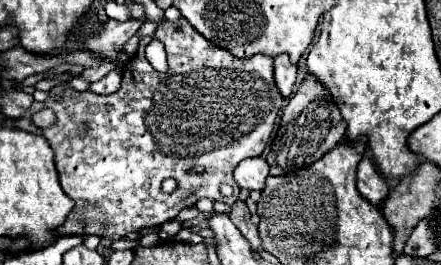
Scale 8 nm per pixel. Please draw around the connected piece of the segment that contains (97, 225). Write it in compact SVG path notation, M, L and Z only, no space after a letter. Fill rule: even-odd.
M182 16L176 22L162 20L156 34L168 54L168 72L156 72L144 58L144 48L150 44L150 36L140 40L140 46L132 58L128 58L122 72L122 86L118 92L100 96L90 90L78 92L68 88L68 84L58 84L48 94L46 102L34 102L22 118L16 120L16 128L26 130L26 120L42 108L52 108L58 116L58 124L42 130L54 150L54 164L58 170L58 180L62 190L76 202L72 212L62 226L62 236L96 234L100 238L118 240L128 232L138 232L142 228L162 226L178 216L180 210L194 206L200 198L212 198L232 206L238 200L238 184L232 178L234 168L252 156L260 156L274 128L278 110L284 100L274 84L272 58L252 56L248 60L232 60L228 52L208 44L188 20ZM204 166L206 172L196 174L194 168ZM174 178L178 188L172 194L162 192L162 182ZM228 184L234 188L232 196L222 196L220 186Z

